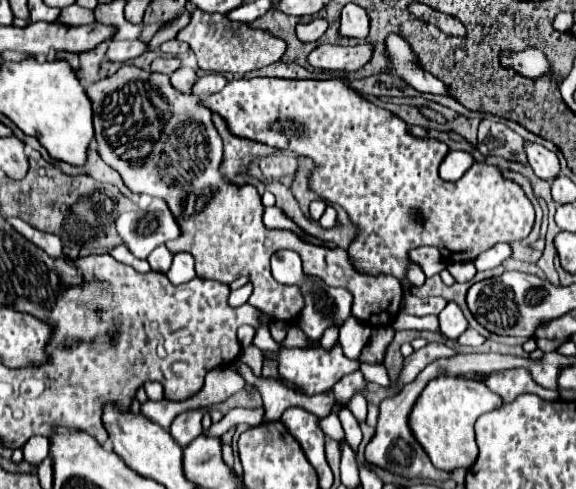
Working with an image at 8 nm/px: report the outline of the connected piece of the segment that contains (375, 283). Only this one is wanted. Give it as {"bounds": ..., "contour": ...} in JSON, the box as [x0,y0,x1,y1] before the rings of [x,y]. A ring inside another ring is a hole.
{"bounds":[88,65,402,327],"contour":[[[122,65],[114,75],[90,85],[88,97],[94,105],[94,129],[96,129],[96,143],[98,143],[100,157],[122,175],[126,187],[132,193],[146,193],[152,197],[160,197],[166,201],[166,205],[170,205],[170,211],[176,223],[180,225],[182,235],[166,243],[166,247],[170,249],[170,253],[184,253],[184,251],[190,253],[196,261],[198,277],[214,279],[230,285],[234,279],[246,275],[254,285],[254,293],[248,299],[252,307],[256,307],[258,311],[264,311],[264,315],[268,315],[272,321],[296,323],[304,307],[301,291],[295,285],[287,287],[279,284],[272,277],[270,268],[270,258],[276,251],[292,249],[302,257],[306,275],[318,277],[330,287],[346,287],[354,295],[352,315],[358,321],[368,323],[370,327],[380,327],[380,325],[390,325],[396,319],[402,303],[402,287],[400,283],[396,283],[394,277],[362,275],[354,271],[348,259],[348,253],[344,249],[316,247],[316,245],[304,243],[292,231],[274,231],[264,227],[262,223],[264,205],[260,201],[258,191],[252,185],[236,187],[236,185],[224,183],[220,175],[222,141],[212,125],[212,113],[198,103],[196,95],[192,93],[184,95],[180,91],[174,91],[168,75],[164,73],[148,73],[134,65]]]}

